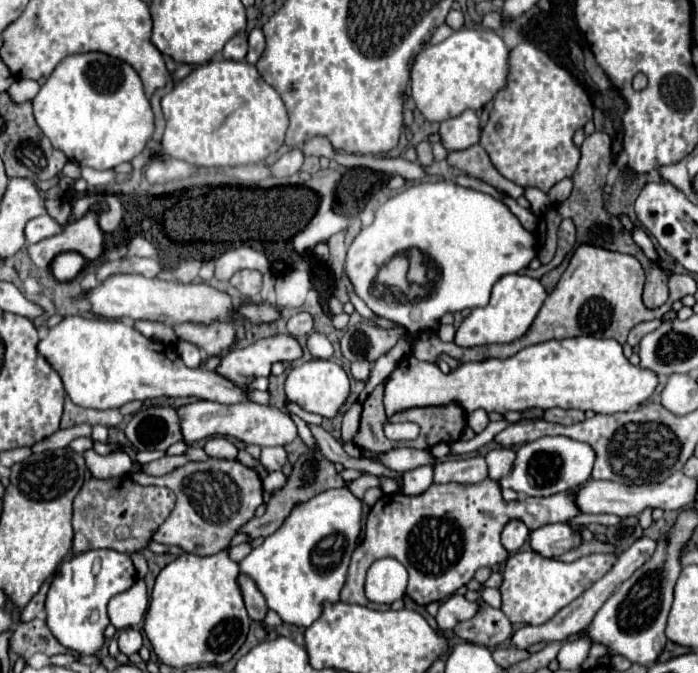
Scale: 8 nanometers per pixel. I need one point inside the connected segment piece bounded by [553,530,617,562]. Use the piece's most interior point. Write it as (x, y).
(588, 547)

